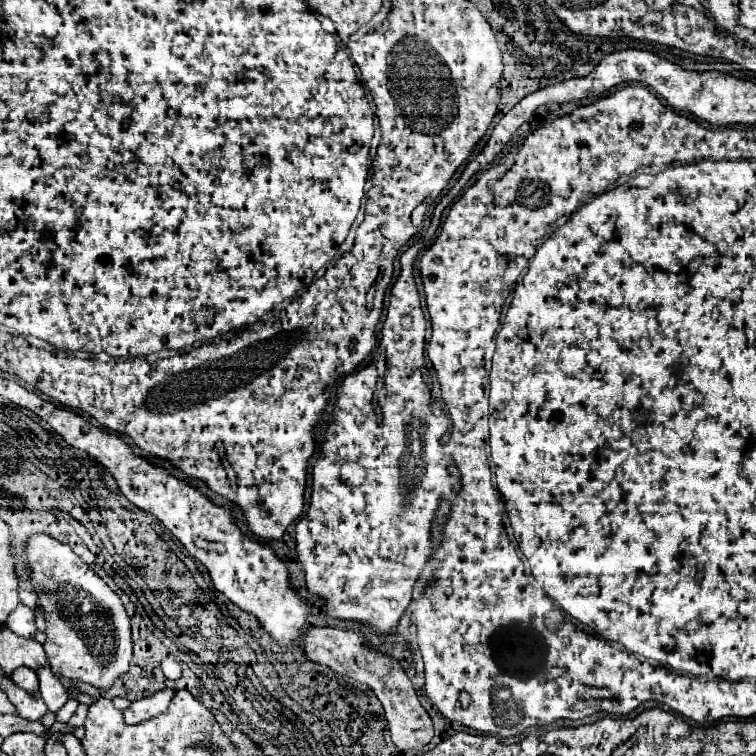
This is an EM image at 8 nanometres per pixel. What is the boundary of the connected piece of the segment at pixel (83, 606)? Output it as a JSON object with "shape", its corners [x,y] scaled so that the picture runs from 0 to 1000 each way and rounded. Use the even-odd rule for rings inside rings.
{"shape":[[[60,705],[36,710],[33,750],[60,813],[62,848],[57,851],[57,858],[70,890],[97,903],[110,901],[131,911],[144,911],[149,901],[171,888],[176,864],[173,821],[157,787],[152,787],[152,782],[147,787],[147,776],[126,761],[89,718]],[[142,779],[144,790],[155,790],[152,811],[142,811]]]}

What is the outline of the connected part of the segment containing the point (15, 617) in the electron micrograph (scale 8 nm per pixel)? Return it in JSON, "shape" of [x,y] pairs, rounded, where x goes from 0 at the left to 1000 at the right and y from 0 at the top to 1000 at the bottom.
{"shape":[[[25,800],[15,808],[15,813],[9,816],[9,832],[15,832],[17,837],[28,840],[28,843],[41,843],[46,837],[46,819],[44,819],[44,808],[33,800]]]}

